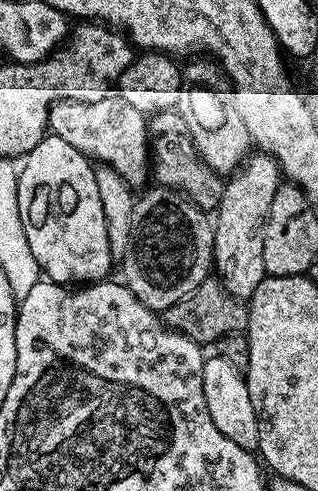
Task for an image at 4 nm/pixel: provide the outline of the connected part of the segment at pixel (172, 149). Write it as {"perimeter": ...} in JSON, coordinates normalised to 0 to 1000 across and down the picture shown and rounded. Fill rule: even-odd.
{"perimeter":[[[516,222],[465,240],[469,283],[475,289],[475,360],[497,379],[550,385],[582,395],[597,409],[648,430],[686,424],[701,405],[708,369],[698,354],[679,352],[626,316],[613,291],[601,285],[601,267],[588,251],[560,234],[553,222]]]}

